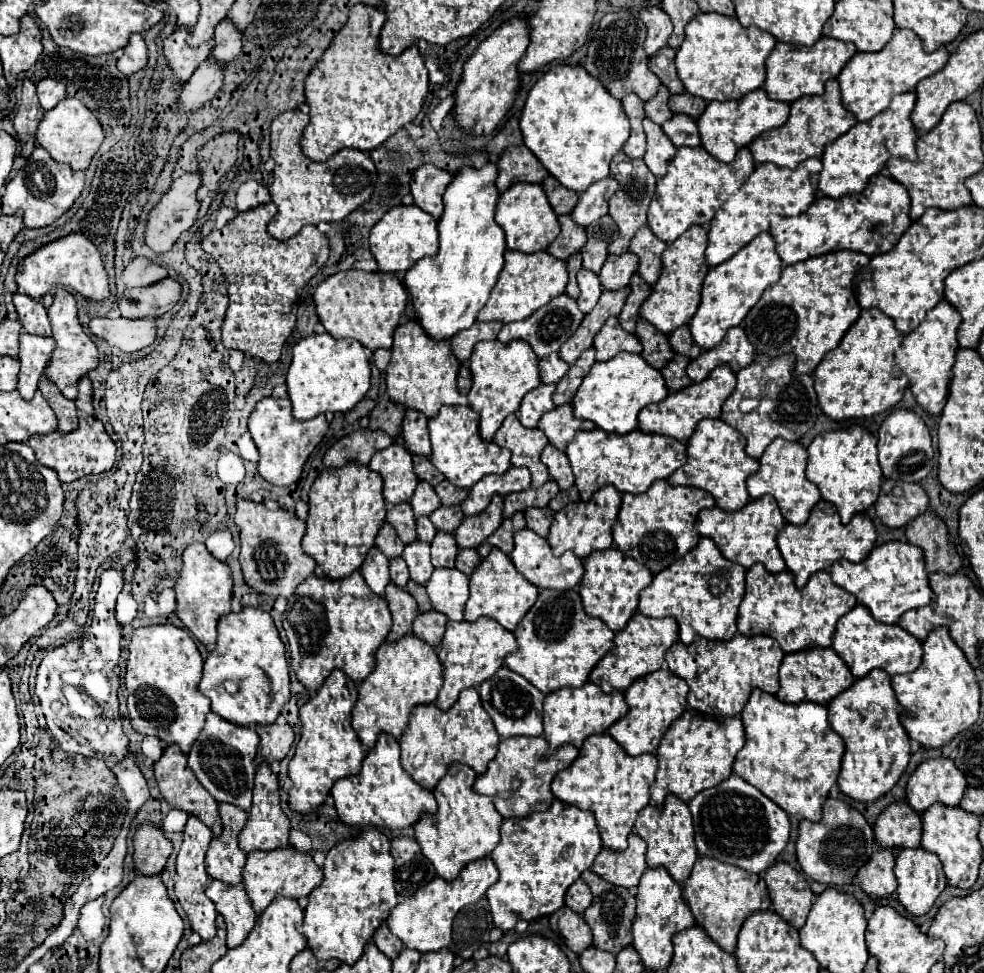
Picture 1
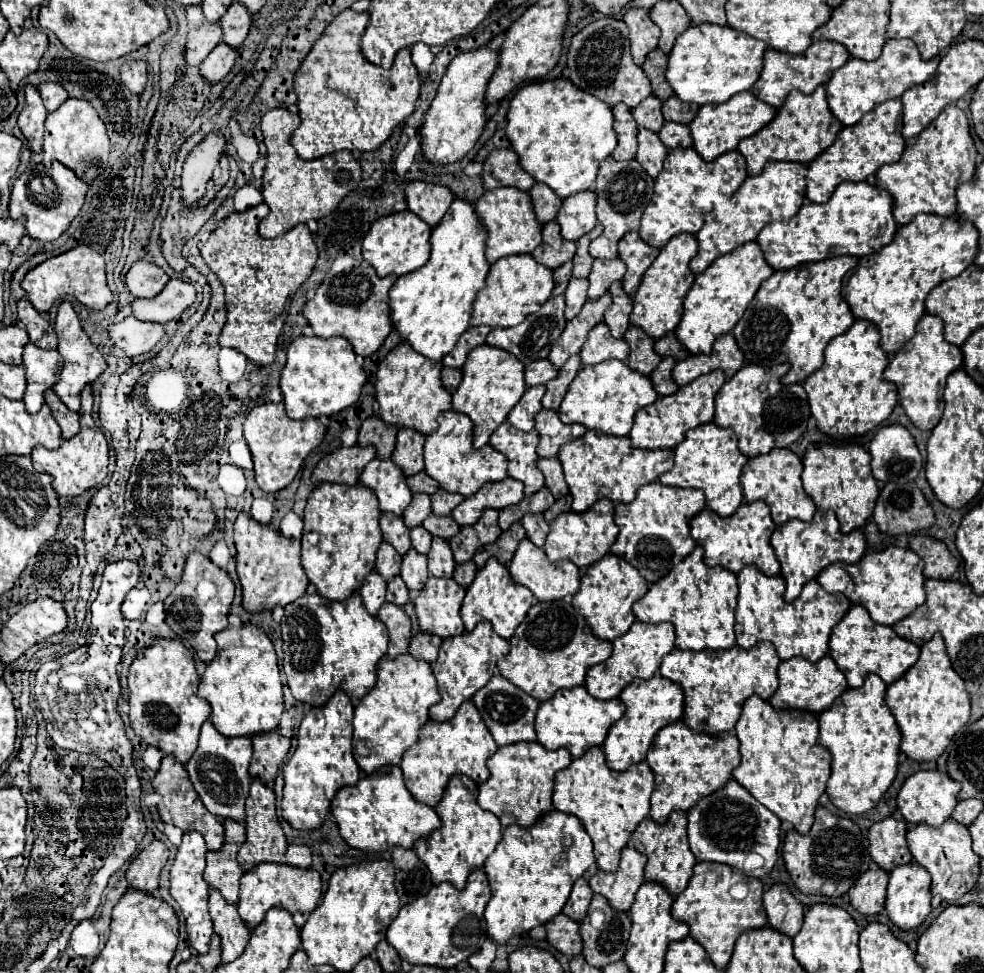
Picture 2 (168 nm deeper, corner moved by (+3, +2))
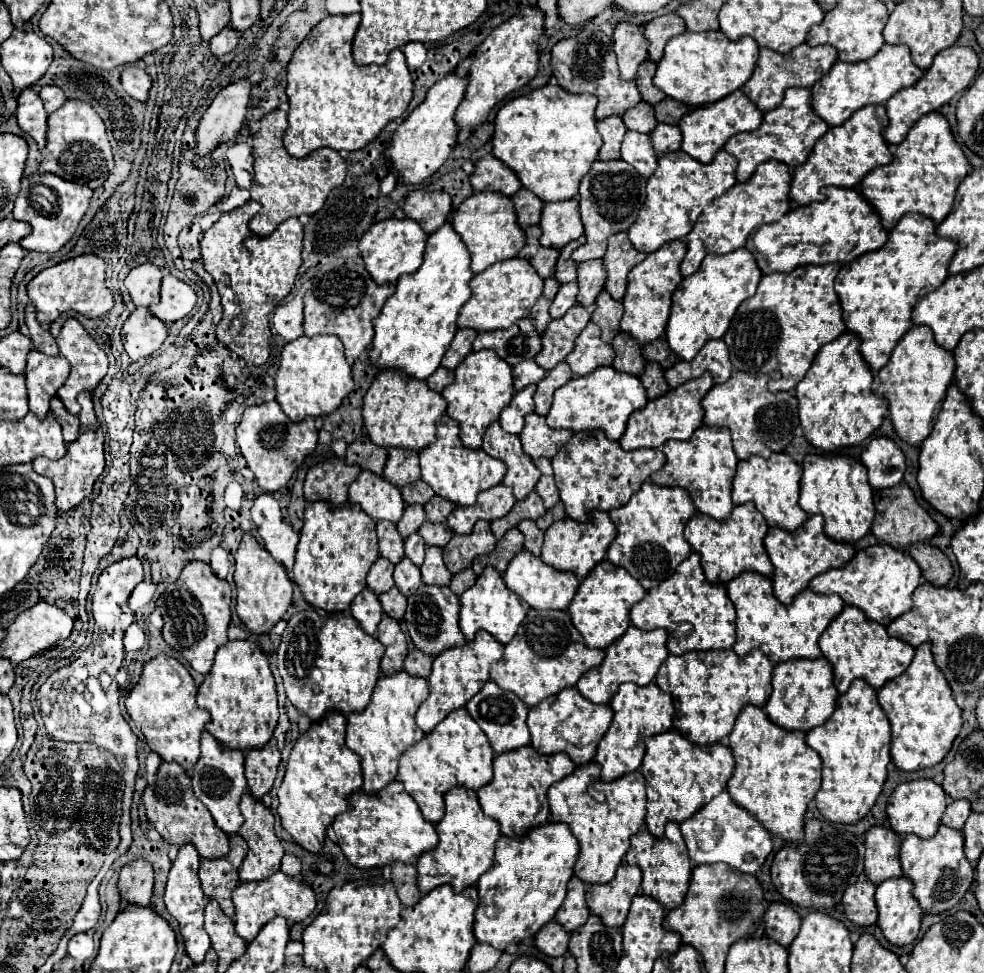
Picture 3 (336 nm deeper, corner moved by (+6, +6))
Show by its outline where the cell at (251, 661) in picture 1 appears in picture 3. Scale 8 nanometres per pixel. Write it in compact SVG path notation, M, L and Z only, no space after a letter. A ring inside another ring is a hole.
M228 641L220 647L210 675L198 689L198 705L212 717L206 731L224 747L238 751L262 749L272 739L278 723L276 687L264 651L252 641Z

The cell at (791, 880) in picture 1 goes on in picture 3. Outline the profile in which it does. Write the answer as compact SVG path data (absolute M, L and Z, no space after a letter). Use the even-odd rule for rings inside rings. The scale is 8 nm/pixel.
M772 903L764 915L766 937L782 947L788 947L800 929L800 917L788 903Z

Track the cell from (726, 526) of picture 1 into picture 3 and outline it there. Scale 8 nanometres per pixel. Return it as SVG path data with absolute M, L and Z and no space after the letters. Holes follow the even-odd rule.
M744 503L734 507L730 517L724 521L716 521L708 515L696 513L684 529L684 539L688 539L692 549L700 555L706 579L710 583L724 585L744 571L754 571L764 577L772 575L772 563L768 563L768 555L764 555L764 545L762 545L766 531L768 531L766 519L760 515L756 505Z

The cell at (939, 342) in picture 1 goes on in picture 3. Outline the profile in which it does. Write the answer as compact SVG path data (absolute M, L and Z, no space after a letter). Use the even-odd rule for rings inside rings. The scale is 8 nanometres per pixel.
M914 325L904 335L904 339L894 347L888 365L874 375L872 391L876 391L876 395L888 401L888 413L894 433L902 441L920 447L934 427L934 419L952 381L954 381L952 353L936 345L928 327Z

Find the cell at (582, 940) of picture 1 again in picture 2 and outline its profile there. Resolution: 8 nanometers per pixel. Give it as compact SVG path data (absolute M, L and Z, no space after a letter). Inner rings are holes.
M559 913L557 917L553 917L551 921L545 923L547 929L547 941L561 951L567 957L579 955L581 947L583 947L583 939L579 935L579 923L573 921L571 917Z

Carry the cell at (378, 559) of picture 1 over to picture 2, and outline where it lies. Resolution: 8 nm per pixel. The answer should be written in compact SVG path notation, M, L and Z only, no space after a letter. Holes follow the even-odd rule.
M375 569L365 577L359 593L363 597L363 605L371 615L377 615L379 607L385 603L385 587L387 587L387 581Z

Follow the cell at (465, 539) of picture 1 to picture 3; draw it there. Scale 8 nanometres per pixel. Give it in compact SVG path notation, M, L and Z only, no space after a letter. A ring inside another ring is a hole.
M488 521L476 523L472 535L454 535L444 547L444 565L450 573L460 573L472 565L478 555L488 555L496 547L496 537Z

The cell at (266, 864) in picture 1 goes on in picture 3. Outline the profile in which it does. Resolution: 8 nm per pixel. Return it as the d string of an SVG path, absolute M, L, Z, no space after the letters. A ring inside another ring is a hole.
M282 871L260 883L240 883L232 899L236 905L236 915L234 915L236 935L240 935L246 943L250 943L258 935L262 925L266 925L274 917L284 917L290 923L302 923L316 909L314 891L306 883L298 883L290 875L284 875Z

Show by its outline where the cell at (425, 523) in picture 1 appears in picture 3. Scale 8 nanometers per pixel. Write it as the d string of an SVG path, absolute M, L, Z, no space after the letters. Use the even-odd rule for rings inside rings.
M418 533L410 535L410 537L404 541L404 551L406 551L406 557L408 557L414 565L418 565L418 567L422 565L426 545L424 545L424 541L420 539L420 535L418 535Z

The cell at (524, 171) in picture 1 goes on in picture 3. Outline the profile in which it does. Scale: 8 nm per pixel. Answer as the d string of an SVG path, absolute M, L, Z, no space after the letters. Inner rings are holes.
M486 155L476 163L474 173L470 175L470 183L474 191L498 191L506 197L512 197L520 189L520 181L516 179L516 173L494 155Z

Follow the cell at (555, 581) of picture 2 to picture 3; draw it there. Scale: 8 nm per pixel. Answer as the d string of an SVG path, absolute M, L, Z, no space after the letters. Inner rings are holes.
M520 551L516 555L506 573L504 573L504 583L510 591L514 591L520 599L524 599L532 609L544 611L544 609L568 609L572 597L576 595L578 589L578 579L574 575L564 575L556 571L554 567L548 567L546 563L540 563L538 557L528 555L528 551Z

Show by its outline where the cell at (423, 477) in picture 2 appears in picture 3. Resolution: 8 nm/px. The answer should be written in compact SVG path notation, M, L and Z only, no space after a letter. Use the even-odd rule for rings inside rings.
M416 481L416 483L412 483L412 487L404 487L404 489L402 489L402 499L404 499L406 505L412 505L412 503L426 505L432 497L434 497L432 487L428 487L428 485L422 483L422 481Z

